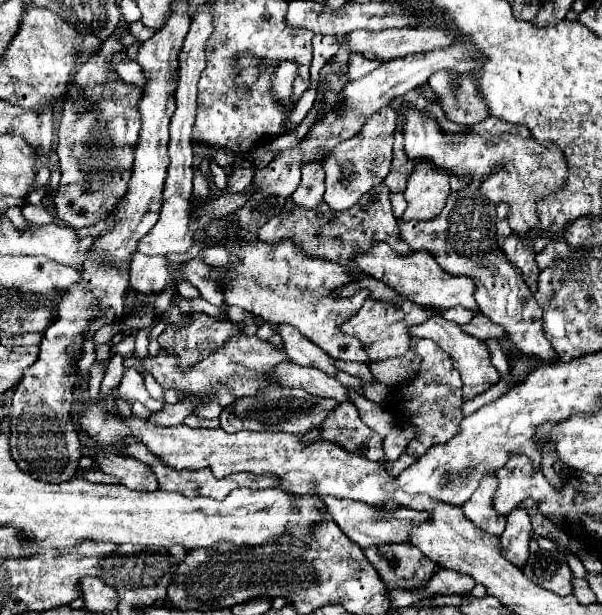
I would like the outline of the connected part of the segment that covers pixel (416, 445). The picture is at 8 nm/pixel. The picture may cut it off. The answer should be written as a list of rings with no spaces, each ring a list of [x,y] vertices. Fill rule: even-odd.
[[[412,337],[410,349],[422,357],[420,371],[412,381],[408,381],[404,387],[396,391],[396,397],[392,399],[392,405],[400,419],[410,423],[418,429],[416,439],[412,439],[406,447],[406,453],[414,459],[422,457],[432,445],[446,443],[458,433],[458,425],[464,419],[462,417],[462,379],[460,373],[454,369],[450,355],[444,353],[434,341],[430,339],[418,339]]]

